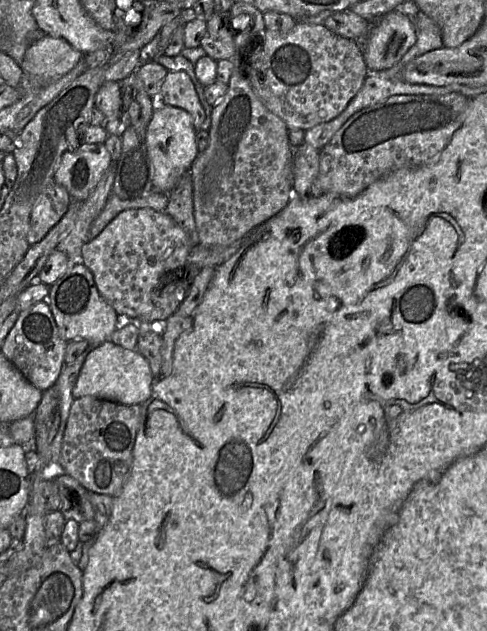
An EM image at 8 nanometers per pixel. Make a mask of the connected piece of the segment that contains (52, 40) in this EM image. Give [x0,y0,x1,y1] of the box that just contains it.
[20,34,84,83]

